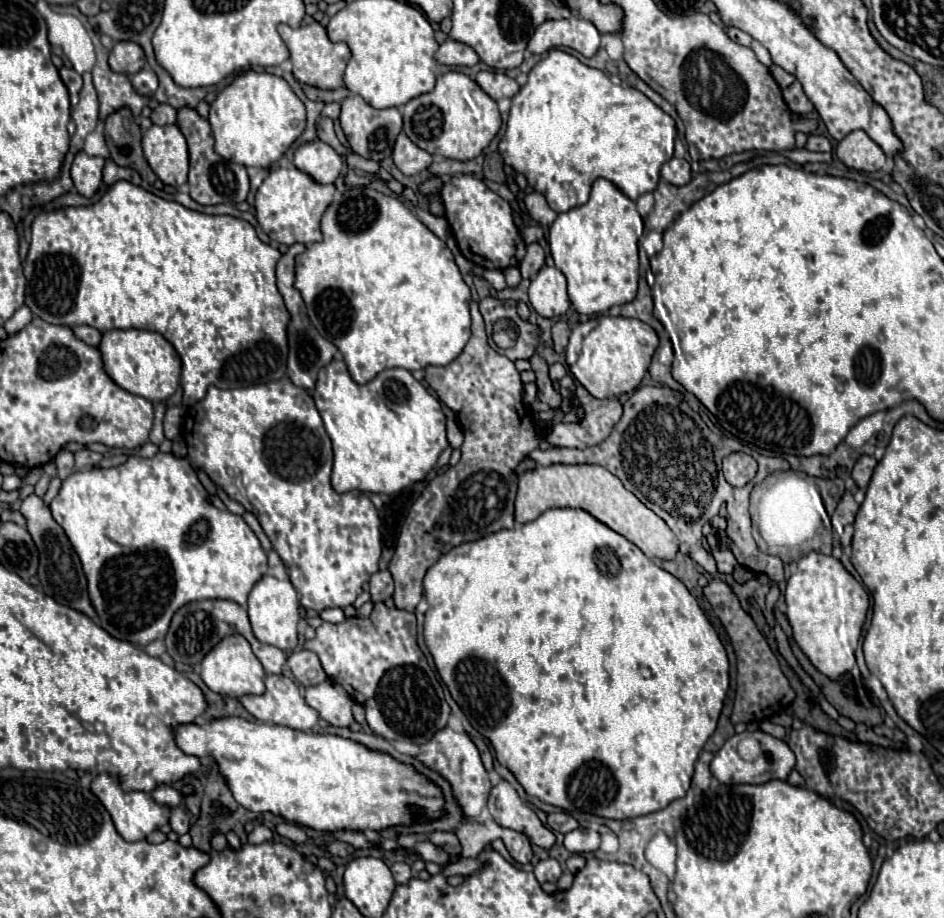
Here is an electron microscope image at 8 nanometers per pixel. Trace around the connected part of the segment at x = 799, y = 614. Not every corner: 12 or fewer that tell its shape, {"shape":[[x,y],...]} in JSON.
{"shape":[[812,551],[784,597],[794,641],[832,681],[856,665],[870,607]]}

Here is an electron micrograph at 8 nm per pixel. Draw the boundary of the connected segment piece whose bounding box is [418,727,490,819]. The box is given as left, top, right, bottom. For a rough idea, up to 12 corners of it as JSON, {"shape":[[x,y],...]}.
{"shape":[[444,727],[418,757],[444,775],[466,817],[480,815],[488,773],[468,733]]}

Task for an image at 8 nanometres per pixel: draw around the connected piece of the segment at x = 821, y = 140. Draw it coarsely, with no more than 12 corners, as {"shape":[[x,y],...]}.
{"shape":[[810,135],[808,151],[830,151],[832,145],[826,137]]}

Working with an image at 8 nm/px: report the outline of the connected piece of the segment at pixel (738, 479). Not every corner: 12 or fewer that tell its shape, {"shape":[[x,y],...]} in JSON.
{"shape":[[746,453],[724,459],[722,473],[734,487],[744,487],[758,471]]}

